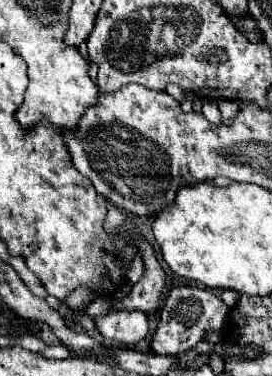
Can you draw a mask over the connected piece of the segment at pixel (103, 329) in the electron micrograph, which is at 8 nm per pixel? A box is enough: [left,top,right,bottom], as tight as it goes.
[96,311,148,345]

